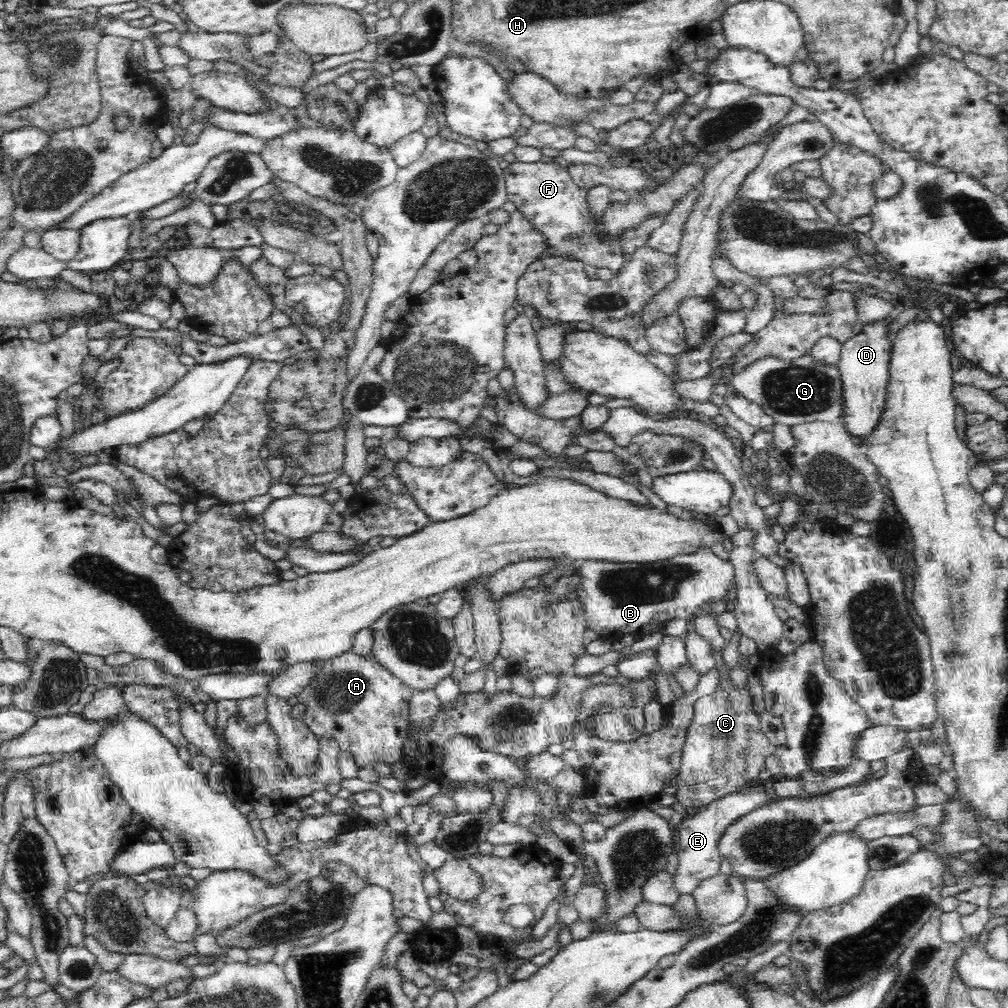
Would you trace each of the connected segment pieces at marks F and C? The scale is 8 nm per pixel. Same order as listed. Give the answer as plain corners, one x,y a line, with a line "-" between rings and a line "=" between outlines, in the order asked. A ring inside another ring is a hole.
514,162
504,168
508,200
511,200
516,208
532,222
540,233
544,233
548,243
547,253
574,255
583,264
596,266
596,268
608,268
612,276
618,276
627,260
624,260
624,251
620,241
604,240
598,242
595,238
599,220
601,218
589,218
589,206
586,202
588,190
578,188
572,180
567,166
564,163
524,163
=
730,678
720,680
714,694
696,701
675,796
685,807
705,807
728,794
752,790
761,782
764,760
776,749
760,729
750,691
739,690

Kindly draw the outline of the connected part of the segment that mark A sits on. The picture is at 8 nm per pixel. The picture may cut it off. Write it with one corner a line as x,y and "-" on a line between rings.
351,650
334,658
317,661
317,669
309,683
296,693
293,702
304,706
301,721
320,741
327,738
335,750
352,755
359,768
374,768
376,764
395,765
404,758
404,742
408,739
409,702
413,690
395,677
370,655
359,655

